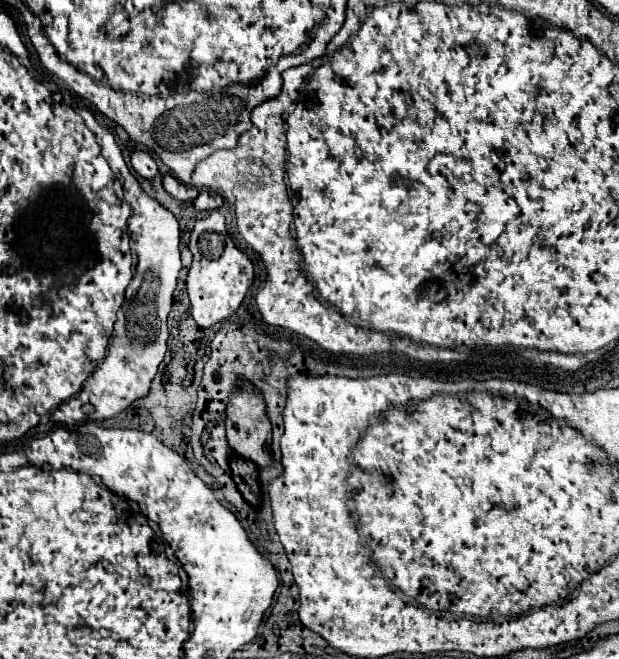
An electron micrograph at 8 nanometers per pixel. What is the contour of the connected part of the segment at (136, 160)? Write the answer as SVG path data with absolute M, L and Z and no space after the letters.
M134 151L132 157L130 157L130 163L136 169L136 173L142 175L144 179L152 179L152 177L158 175L156 161L146 151Z

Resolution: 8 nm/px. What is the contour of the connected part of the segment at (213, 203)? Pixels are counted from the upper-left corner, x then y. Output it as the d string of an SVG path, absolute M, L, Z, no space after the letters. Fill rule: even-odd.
M202 191L194 201L194 207L198 211L214 211L222 205L222 197L218 193L210 193L210 191Z

